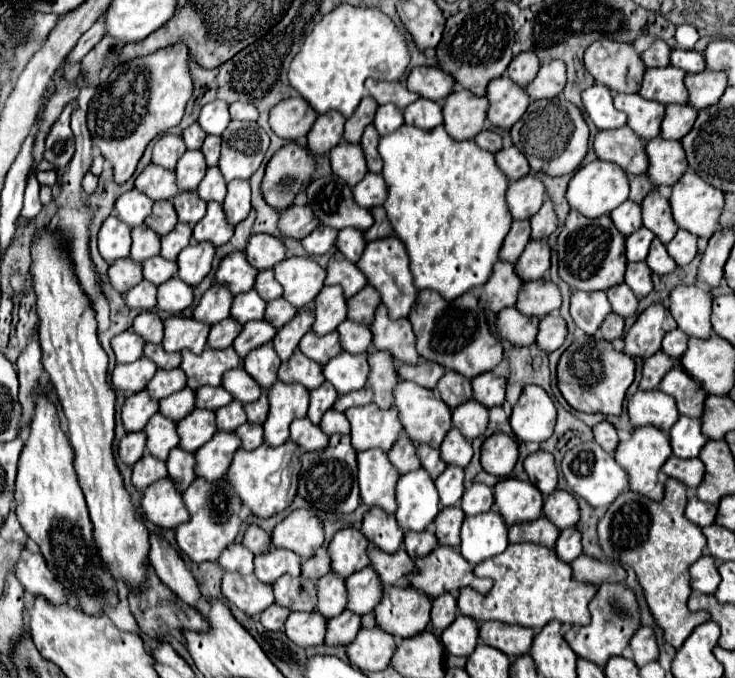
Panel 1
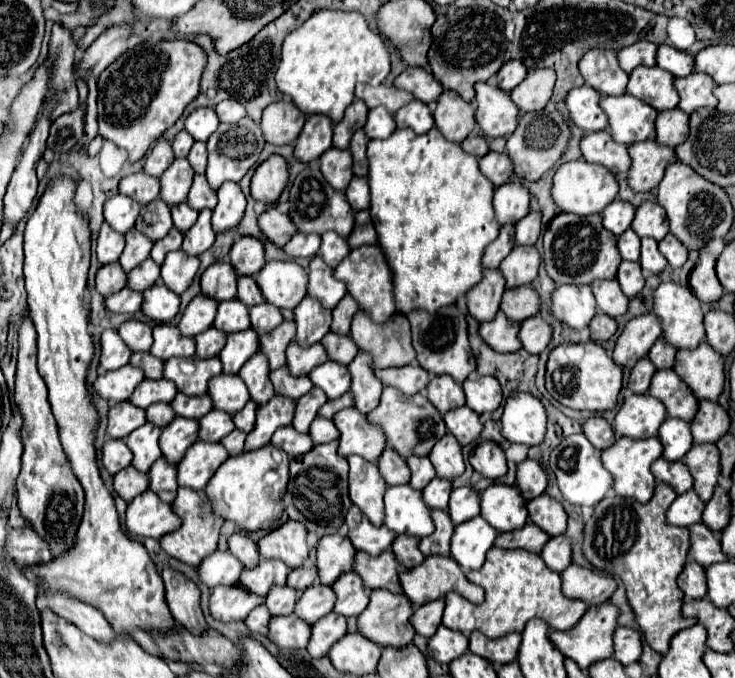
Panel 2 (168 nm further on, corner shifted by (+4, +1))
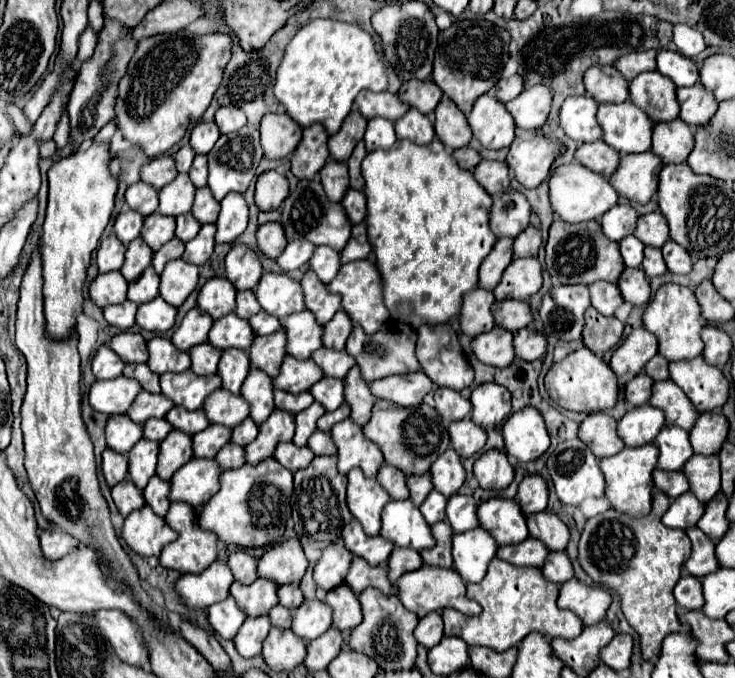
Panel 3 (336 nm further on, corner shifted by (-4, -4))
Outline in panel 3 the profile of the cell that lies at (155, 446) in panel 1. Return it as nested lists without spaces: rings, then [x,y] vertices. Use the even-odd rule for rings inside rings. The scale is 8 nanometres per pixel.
[[[139,441],[133,445],[129,455],[129,475],[139,489],[147,485],[147,481],[155,475],[157,459],[159,459],[159,441]]]

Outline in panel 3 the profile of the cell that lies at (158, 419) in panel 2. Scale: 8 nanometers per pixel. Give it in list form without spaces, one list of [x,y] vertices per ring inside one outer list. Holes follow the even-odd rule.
[[[149,419],[143,425],[143,437],[151,441],[163,441],[171,431],[171,425],[167,425],[167,419]]]

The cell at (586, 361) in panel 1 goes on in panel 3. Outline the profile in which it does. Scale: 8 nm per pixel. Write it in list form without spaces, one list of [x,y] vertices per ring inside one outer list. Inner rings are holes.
[[[579,349],[567,355],[563,361],[553,363],[553,367],[545,375],[545,389],[559,407],[581,413],[597,413],[613,409],[619,397],[619,381],[611,365],[605,363],[603,357],[591,353],[589,349]]]

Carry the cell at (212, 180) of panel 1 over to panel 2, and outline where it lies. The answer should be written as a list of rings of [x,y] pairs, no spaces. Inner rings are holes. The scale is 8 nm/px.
[[[199,174],[195,176],[193,186],[191,186],[191,190],[189,190],[189,200],[187,200],[187,204],[189,204],[193,210],[197,210],[197,212],[201,212],[203,208],[209,208],[209,210],[215,208],[215,204],[217,204],[217,192],[211,190],[211,186],[209,186],[207,180],[205,180],[205,176],[199,176]]]

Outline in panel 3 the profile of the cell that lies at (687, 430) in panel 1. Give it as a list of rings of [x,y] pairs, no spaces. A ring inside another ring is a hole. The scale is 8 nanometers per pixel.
[[[663,427],[659,437],[655,439],[655,445],[659,443],[659,461],[657,467],[667,471],[679,471],[687,459],[693,455],[689,433],[679,427]]]

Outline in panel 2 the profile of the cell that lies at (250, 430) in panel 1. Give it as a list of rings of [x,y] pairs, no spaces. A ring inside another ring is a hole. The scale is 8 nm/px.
[[[233,430],[231,434],[227,434],[221,444],[225,446],[225,450],[229,452],[229,456],[239,456],[243,452],[243,442],[245,442],[245,432],[239,432],[239,430]]]

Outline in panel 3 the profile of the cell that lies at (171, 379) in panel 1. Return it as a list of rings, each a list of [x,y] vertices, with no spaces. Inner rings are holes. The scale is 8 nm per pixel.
[[[141,391],[137,395],[137,399],[133,401],[131,409],[129,409],[129,417],[137,423],[143,423],[147,421],[149,417],[165,417],[167,415],[167,409],[173,407],[173,401],[163,397],[161,393],[147,393],[147,391]]]

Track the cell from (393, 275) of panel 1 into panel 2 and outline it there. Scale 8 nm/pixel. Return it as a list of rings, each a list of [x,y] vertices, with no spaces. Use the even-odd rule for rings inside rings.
[[[361,246],[361,248],[351,250],[341,260],[341,264],[333,270],[333,276],[347,284],[347,294],[357,302],[359,310],[365,310],[369,314],[373,322],[381,324],[395,312],[391,270],[387,262],[383,260],[383,252],[379,252],[379,246]]]

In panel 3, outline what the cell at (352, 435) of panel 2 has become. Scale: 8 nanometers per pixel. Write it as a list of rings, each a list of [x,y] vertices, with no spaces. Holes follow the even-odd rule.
[[[351,419],[339,421],[331,429],[333,441],[339,451],[339,473],[347,473],[353,467],[361,467],[367,477],[375,477],[379,467],[385,463],[379,445],[363,437],[361,425],[355,425]]]

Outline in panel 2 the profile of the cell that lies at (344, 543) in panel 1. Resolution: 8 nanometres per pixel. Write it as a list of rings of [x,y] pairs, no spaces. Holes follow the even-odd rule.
[[[341,534],[323,536],[317,544],[319,582],[331,586],[341,574],[351,572],[353,556],[355,556],[355,548],[347,540],[347,536],[341,536]]]

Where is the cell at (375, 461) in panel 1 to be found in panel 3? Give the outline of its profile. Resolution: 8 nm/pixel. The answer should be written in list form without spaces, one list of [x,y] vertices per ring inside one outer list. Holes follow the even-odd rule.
[[[361,469],[347,473],[347,505],[355,519],[361,521],[367,535],[377,535],[381,529],[381,511],[391,501],[375,477],[365,477]]]

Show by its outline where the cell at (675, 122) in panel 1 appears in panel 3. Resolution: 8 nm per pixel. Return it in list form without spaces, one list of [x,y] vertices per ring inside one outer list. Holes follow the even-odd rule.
[[[681,121],[657,123],[653,129],[653,147],[665,163],[683,163],[693,149],[693,129]]]

